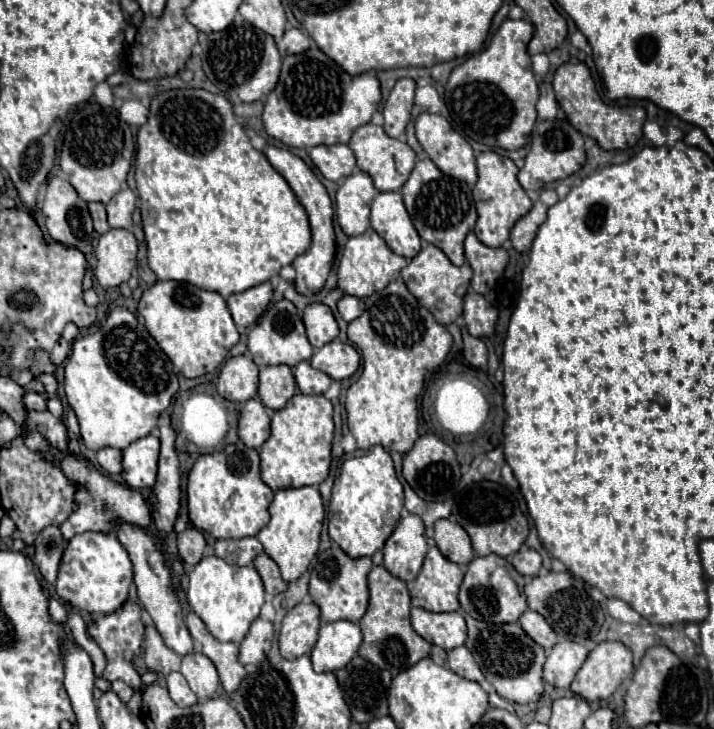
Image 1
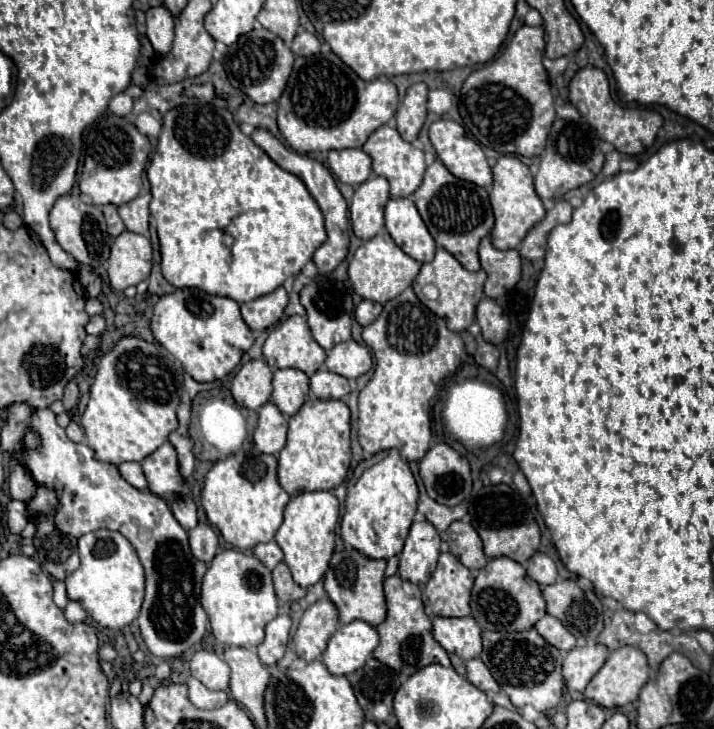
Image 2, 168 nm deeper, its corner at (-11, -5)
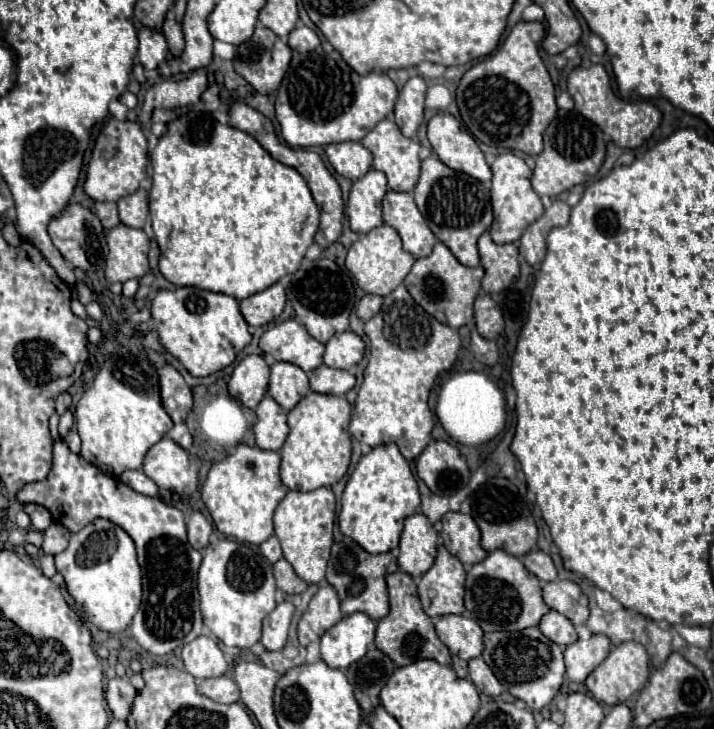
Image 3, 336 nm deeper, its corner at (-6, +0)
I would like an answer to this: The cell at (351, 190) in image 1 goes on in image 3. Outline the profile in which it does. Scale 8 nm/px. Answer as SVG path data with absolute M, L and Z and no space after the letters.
M370 169L364 177L356 179L346 204L350 229L354 233L368 233L380 227L382 221L382 197L388 191L388 181L382 171Z

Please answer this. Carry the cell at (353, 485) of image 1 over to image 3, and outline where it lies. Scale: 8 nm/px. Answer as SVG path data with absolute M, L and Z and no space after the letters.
M396 443L374 447L360 459L342 493L340 531L352 537L368 553L386 553L398 547L404 519L416 513L420 505L418 483L410 471L410 463L402 457Z

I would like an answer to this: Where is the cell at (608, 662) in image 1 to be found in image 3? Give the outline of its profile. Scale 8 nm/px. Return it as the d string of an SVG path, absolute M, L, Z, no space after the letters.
M626 641L626 643L612 647L610 655L588 675L588 679L584 683L596 701L606 703L606 705L616 705L616 703L624 703L634 693L638 693L644 687L644 683L648 681L648 675L650 675L650 671L648 671L646 649L640 643Z

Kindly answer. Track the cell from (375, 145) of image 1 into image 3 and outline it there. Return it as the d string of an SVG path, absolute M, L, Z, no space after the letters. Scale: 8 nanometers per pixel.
M392 119L380 121L380 123L362 139L362 145L364 145L366 149L370 149L372 155L374 155L372 167L378 169L378 171L382 171L382 173L386 173L390 189L410 193L410 191L416 187L418 177L420 177L420 157L418 157L418 153L420 153L420 143L416 143L414 139L404 137L404 135L400 133L398 125L396 125Z

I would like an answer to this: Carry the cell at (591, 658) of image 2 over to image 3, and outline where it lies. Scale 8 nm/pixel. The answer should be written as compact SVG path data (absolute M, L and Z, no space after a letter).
M592 635L588 641L578 639L564 649L566 675L572 681L584 681L610 653L610 639L606 635Z

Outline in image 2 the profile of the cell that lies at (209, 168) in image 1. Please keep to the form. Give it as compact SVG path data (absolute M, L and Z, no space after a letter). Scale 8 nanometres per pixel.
M193 104L193 106L177 106L169 110L163 116L163 130L159 134L157 150L153 154L153 160L147 168L147 178L151 184L151 216L157 222L157 234L161 253L161 272L169 284L175 288L199 288L215 296L227 296L233 298L235 302L243 304L247 300L255 300L259 296L265 296L267 292L273 292L275 288L283 286L283 282L289 276L297 276L301 268L311 260L313 252L327 240L325 226L323 226L323 214L305 188L305 184L291 172L279 168L249 136L245 136L239 130L239 124L235 122L231 110L227 108L213 108L211 104Z

